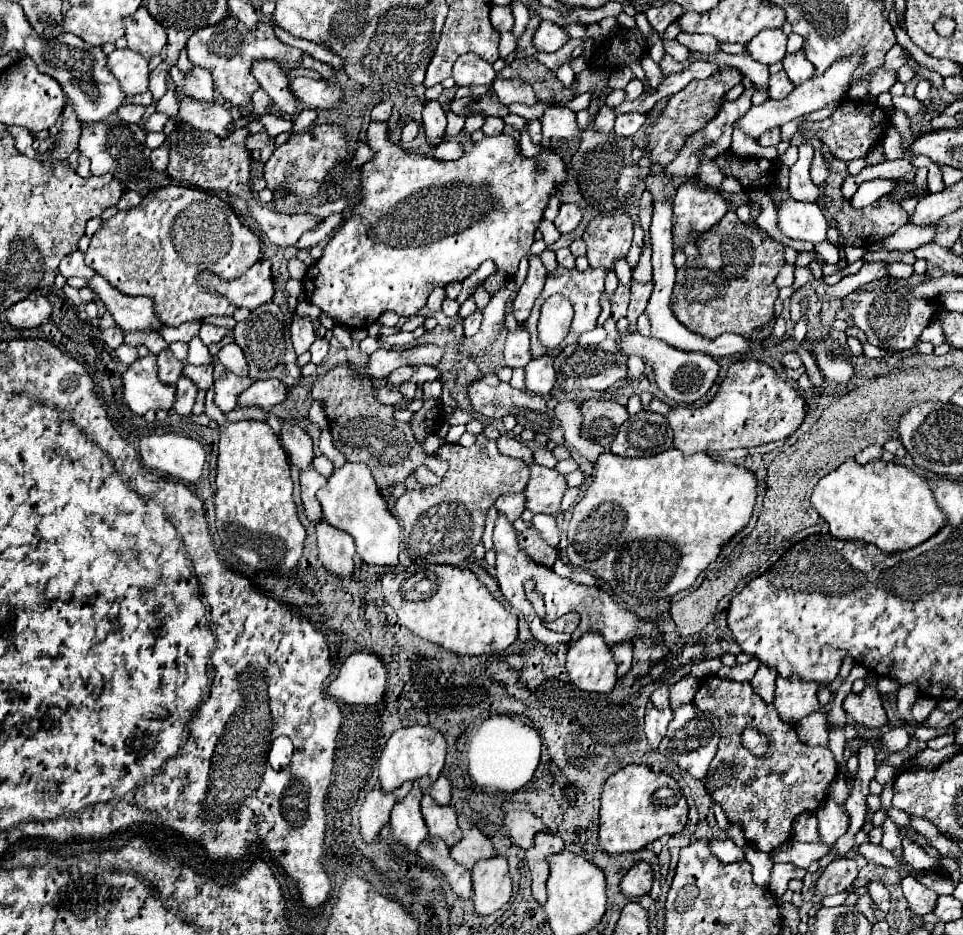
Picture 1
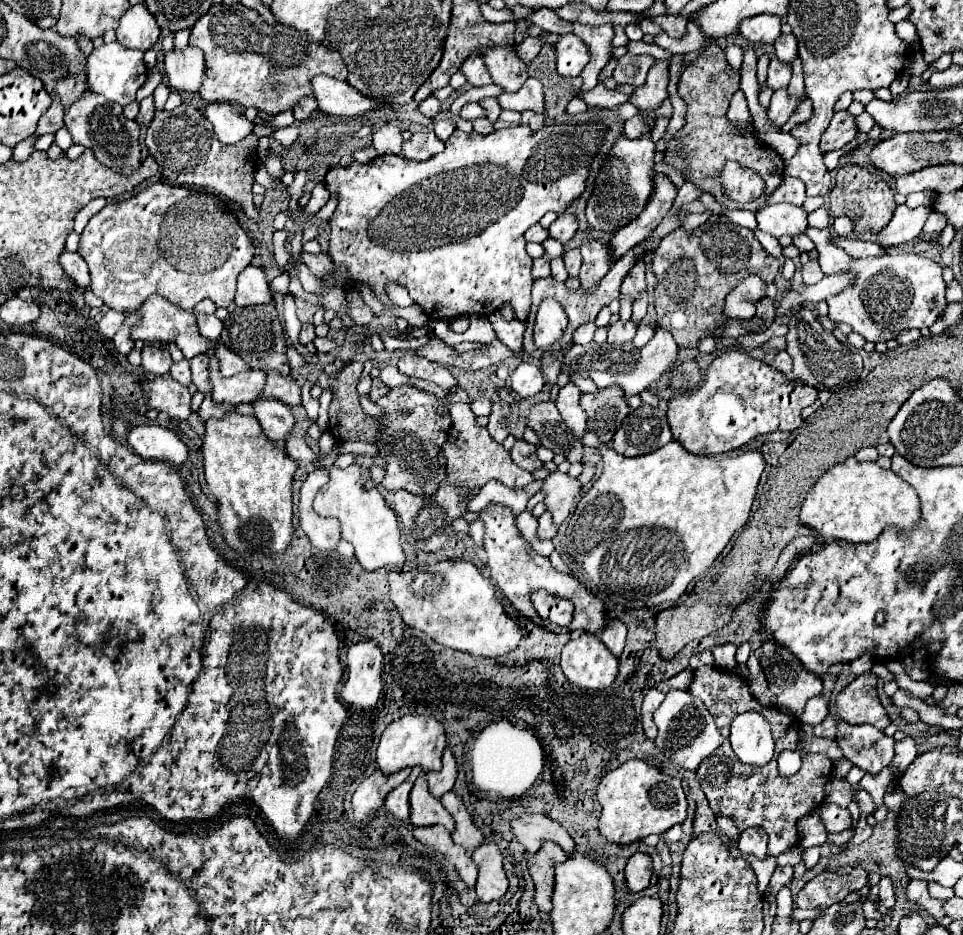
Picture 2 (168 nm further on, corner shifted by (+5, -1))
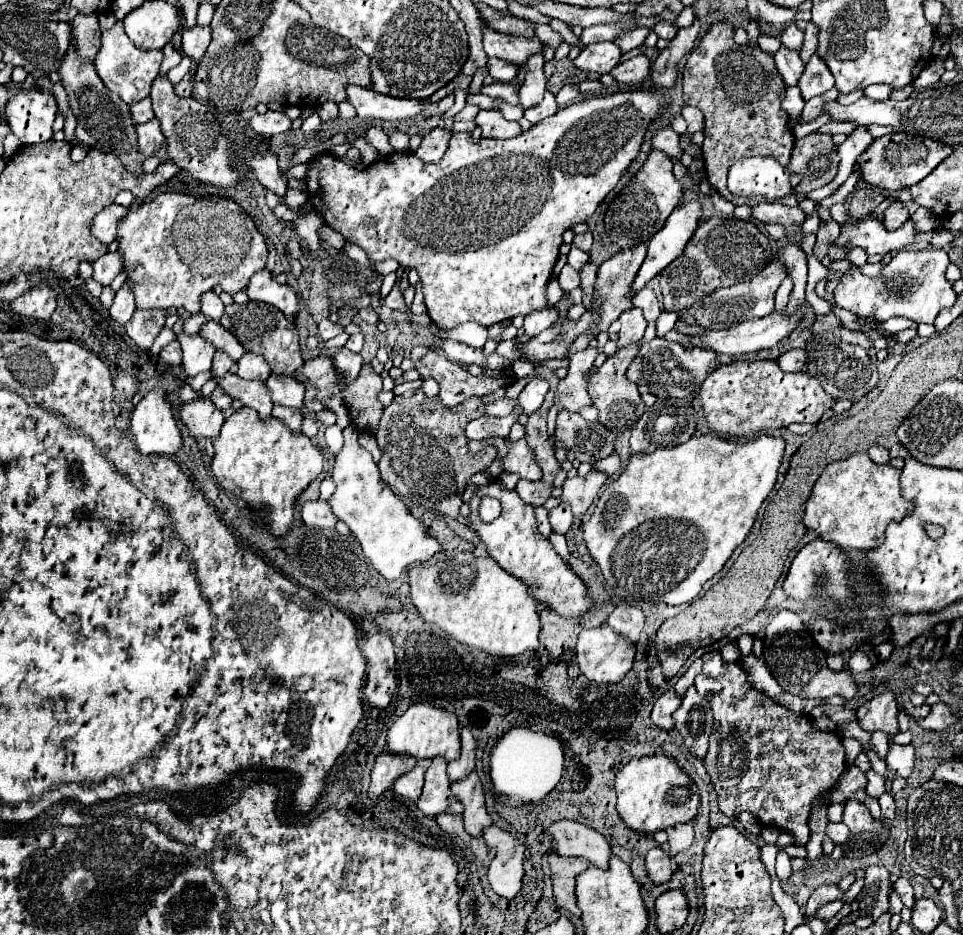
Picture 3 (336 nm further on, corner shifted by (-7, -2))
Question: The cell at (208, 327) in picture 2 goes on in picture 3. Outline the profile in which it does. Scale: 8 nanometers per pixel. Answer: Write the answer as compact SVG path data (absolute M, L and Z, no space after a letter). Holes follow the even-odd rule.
M212 290L206 292L206 294L202 294L200 304L202 304L202 314L210 316L212 320L218 322L224 316L224 304L222 304L222 300Z

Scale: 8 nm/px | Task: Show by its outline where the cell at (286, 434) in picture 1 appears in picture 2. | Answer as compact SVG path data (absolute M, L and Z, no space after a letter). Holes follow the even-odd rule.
M258 399L252 405L256 409L256 419L260 421L262 431L272 441L288 441L296 423L290 407L274 399Z

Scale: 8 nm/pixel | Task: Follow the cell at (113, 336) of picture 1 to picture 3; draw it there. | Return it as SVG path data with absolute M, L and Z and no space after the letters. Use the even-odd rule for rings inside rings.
M124 282L120 286L120 290L116 292L114 296L114 302L110 306L110 316L118 322L118 324L126 324L128 318L132 318L136 310L136 304L134 304L134 294L132 294L132 286L128 282Z

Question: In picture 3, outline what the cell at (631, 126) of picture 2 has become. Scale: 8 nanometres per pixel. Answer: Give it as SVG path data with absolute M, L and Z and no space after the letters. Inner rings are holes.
M662 128L654 138L652 138L652 146L656 150L662 150L668 158L680 162L680 156L683 151L680 148L680 136L672 128Z

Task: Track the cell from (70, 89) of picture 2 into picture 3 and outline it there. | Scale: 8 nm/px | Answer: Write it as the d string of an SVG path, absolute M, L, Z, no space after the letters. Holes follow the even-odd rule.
M80 12L74 22L74 40L80 50L80 58L92 62L96 56L96 50L100 48L100 26L98 26L98 16L94 12Z

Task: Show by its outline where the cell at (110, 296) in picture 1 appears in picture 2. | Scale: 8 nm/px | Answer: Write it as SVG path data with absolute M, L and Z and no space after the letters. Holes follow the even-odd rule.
M150 295L136 311L126 311L124 315L140 315L140 321L136 325L130 327L130 337L132 341L158 341L158 343L176 343L180 347L180 351L184 353L186 359L192 359L194 355L200 355L200 353L206 353L208 349L214 349L216 347L216 341L204 341L204 337L198 335L198 329L196 329L196 319L192 313L176 307L174 303L170 303L168 299L160 297L160 295Z

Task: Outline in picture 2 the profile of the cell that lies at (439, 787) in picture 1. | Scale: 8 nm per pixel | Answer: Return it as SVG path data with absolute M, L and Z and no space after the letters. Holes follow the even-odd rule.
M446 749L444 757L442 757L442 769L438 773L426 773L428 779L428 787L430 793L440 799L444 793L448 793L454 787L454 779L456 779L456 761L452 757L452 751Z

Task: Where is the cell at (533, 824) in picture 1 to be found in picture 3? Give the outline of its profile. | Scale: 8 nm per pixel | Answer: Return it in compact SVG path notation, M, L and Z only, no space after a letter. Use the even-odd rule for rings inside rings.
M560 820L548 826L548 832L554 836L554 850L560 856L586 858L596 868L608 870L612 848L608 840L594 828L588 828L574 820Z

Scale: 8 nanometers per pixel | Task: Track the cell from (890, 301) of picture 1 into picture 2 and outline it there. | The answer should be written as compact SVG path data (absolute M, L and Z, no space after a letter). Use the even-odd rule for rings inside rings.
M812 229L806 233L818 251L818 263L826 275L852 271L858 273L852 287L844 293L830 297L830 319L834 323L846 323L852 331L860 333L864 339L872 343L896 339L902 331L930 327L940 313L946 309L946 283L942 281L942 267L930 257L918 253L888 253L882 257L868 259L852 259L842 249L832 245L832 235L828 229Z

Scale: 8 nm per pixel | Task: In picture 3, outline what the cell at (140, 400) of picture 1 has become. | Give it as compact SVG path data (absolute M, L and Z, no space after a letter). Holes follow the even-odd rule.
M198 398L198 400L182 406L180 420L186 424L188 432L194 438L204 436L204 438L216 440L222 424L224 424L224 414L210 400Z

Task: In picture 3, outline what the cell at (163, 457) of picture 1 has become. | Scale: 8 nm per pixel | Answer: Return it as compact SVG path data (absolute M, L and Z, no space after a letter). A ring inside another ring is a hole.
M152 388L132 412L132 434L142 454L174 454L182 436L166 392Z

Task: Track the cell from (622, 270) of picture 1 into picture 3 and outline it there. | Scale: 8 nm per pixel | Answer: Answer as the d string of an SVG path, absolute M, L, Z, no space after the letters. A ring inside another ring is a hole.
M630 308L630 310L622 312L622 316L620 316L621 329L617 341L618 350L643 338L647 321L640 314L642 314L640 308ZM634 314L638 314L638 316L634 316Z

